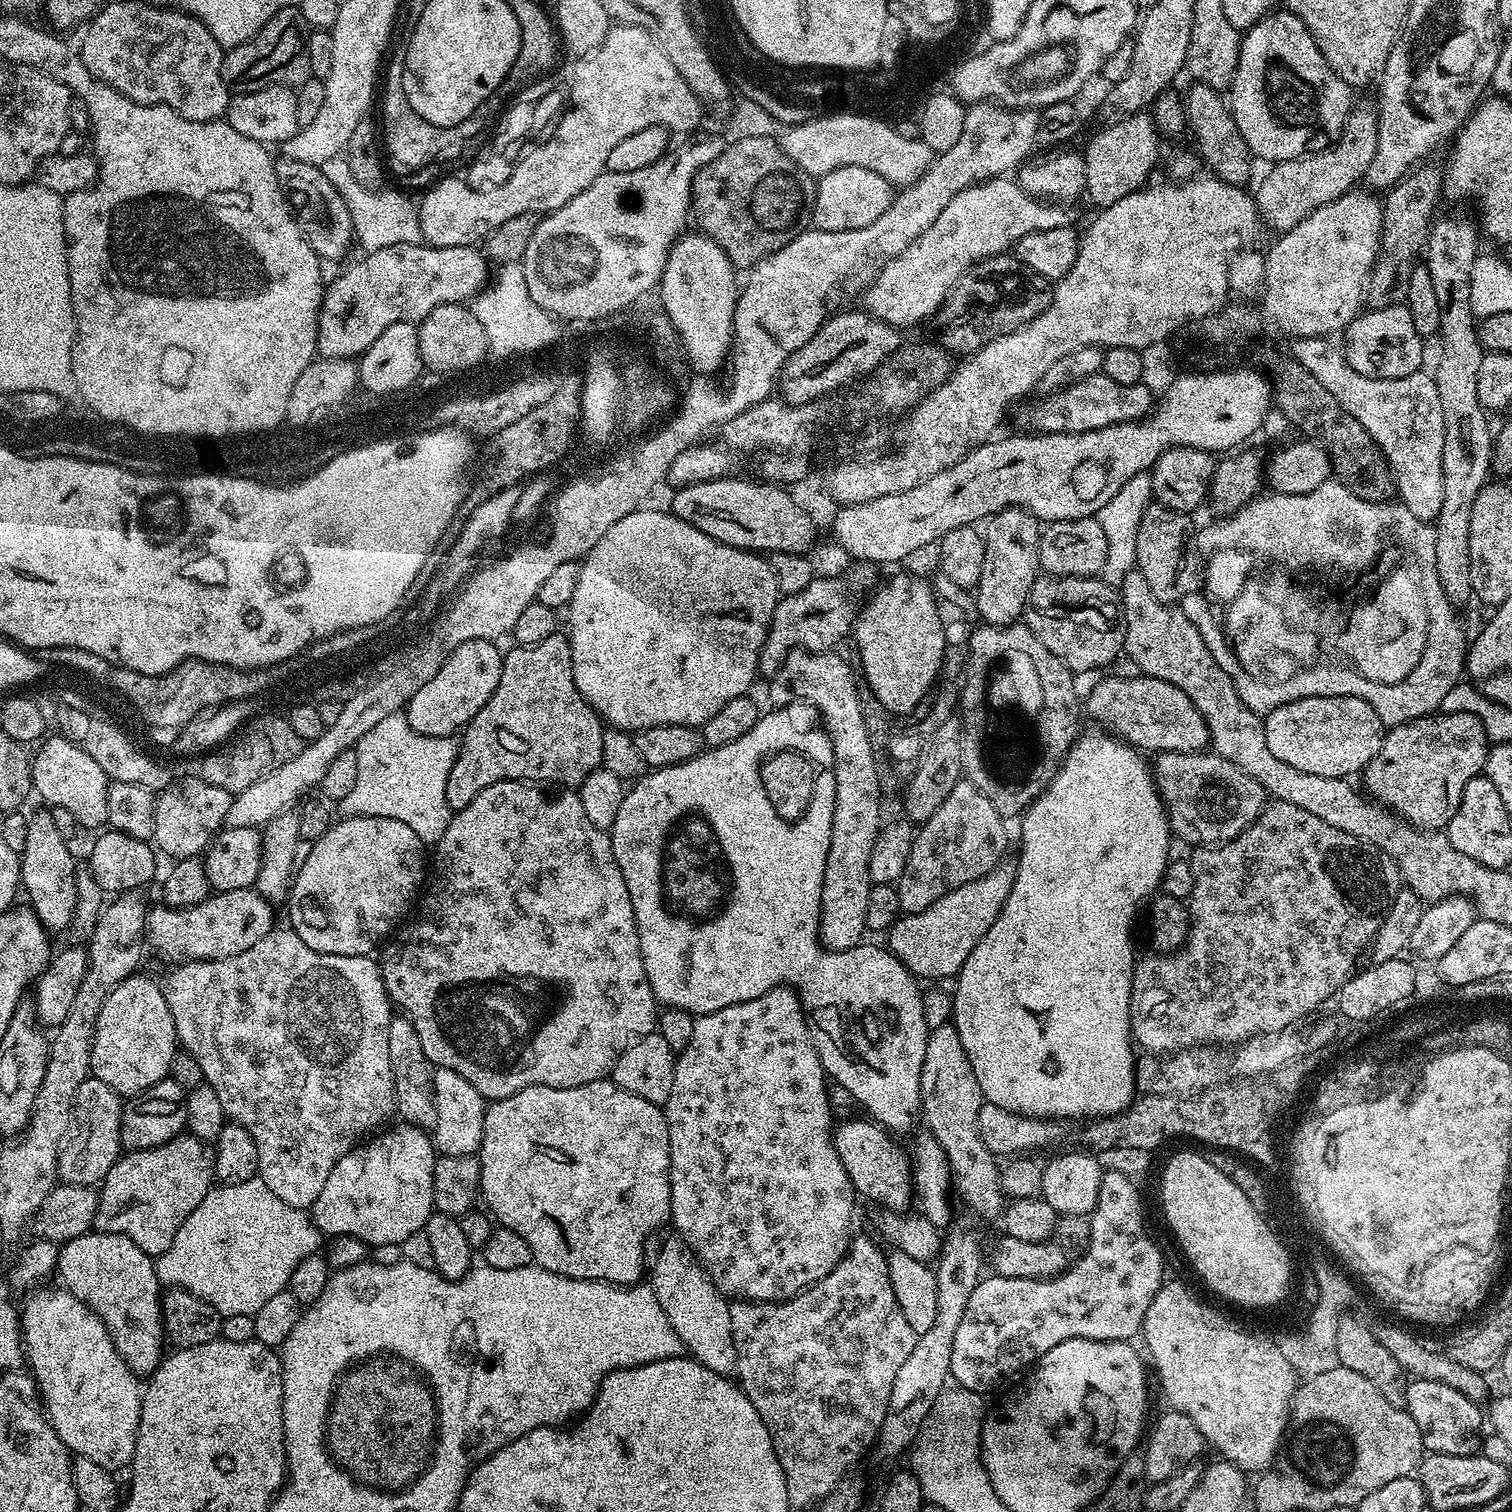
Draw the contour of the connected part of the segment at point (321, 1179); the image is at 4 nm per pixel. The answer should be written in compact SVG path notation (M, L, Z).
M276 926L264 938L254 943L254 946L242 950L236 956L222 957L220 960L190 960L177 963L173 968L176 969L169 974L168 984L163 985L163 990L170 1006L170 1014L174 1018L179 1047L189 1052L194 1062L198 1062L198 1066L202 1066L204 1083L211 1086L214 1094L218 1094L218 1102L222 1102L225 1117L231 1123L242 1126L248 1131L250 1138L254 1138L254 1146L258 1146L258 1178L266 1182L266 1186L270 1186L270 1190L278 1194L278 1198L282 1198L286 1206L311 1209L318 1194L322 1194L322 1186L326 1186L326 1178L330 1178L330 1170L334 1170L340 1159L365 1137L375 1133L381 1127L379 1124L388 1115L393 1115L396 1107L388 1041L394 1008L384 989L379 963L371 955L343 956L310 950L310 946L306 946L306 942L302 942L302 938L298 938L298 934L291 927Z

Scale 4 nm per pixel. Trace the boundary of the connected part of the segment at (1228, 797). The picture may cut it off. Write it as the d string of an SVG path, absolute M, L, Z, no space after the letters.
M1211 750L1162 752L1155 760L1156 789L1168 810L1169 827L1191 846L1215 846L1230 841L1259 820L1266 803L1264 788L1250 774L1238 770L1234 762L1226 762L1226 758Z

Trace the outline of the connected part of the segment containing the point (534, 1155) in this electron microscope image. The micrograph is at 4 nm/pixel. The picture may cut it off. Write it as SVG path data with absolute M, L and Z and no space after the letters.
M608 1078L573 1088L534 1086L518 1094L510 1094L510 1098L491 1101L487 1105L482 1130L482 1146L478 1155L480 1192L489 1202L489 1213L503 1227L514 1230L514 1234L520 1235L526 1241L526 1246L530 1246L532 1259L539 1267L575 1280L602 1280L606 1284L621 1286L641 1283L643 1276L640 1275L643 1272L645 1275L646 1272L644 1247L647 1246L652 1231L662 1227L663 1224L667 1225L672 1215L672 1180L668 1176L670 1166L668 1119L664 1117L664 1109L661 1105L646 1102L646 1098L638 1098L638 1094L630 1094L630 1090L622 1090Z

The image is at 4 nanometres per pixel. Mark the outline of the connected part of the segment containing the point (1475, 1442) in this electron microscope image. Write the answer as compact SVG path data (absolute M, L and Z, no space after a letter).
M1409 1379L1406 1390L1406 1402L1410 1418L1418 1426L1422 1434L1425 1453L1438 1455L1470 1455L1481 1447L1482 1431L1480 1427L1486 1424L1486 1416L1480 1413L1481 1405L1448 1386L1445 1382Z

